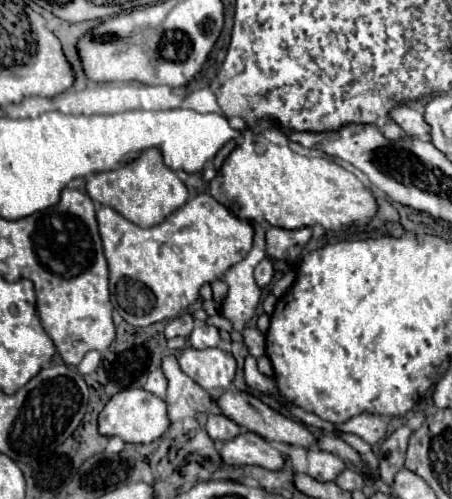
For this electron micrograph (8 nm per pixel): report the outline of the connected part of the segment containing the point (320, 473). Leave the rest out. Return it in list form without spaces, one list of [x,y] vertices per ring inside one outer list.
[[[309,448],[307,458],[309,458],[307,474],[319,482],[335,482],[337,476],[347,468],[339,456],[319,448]]]

